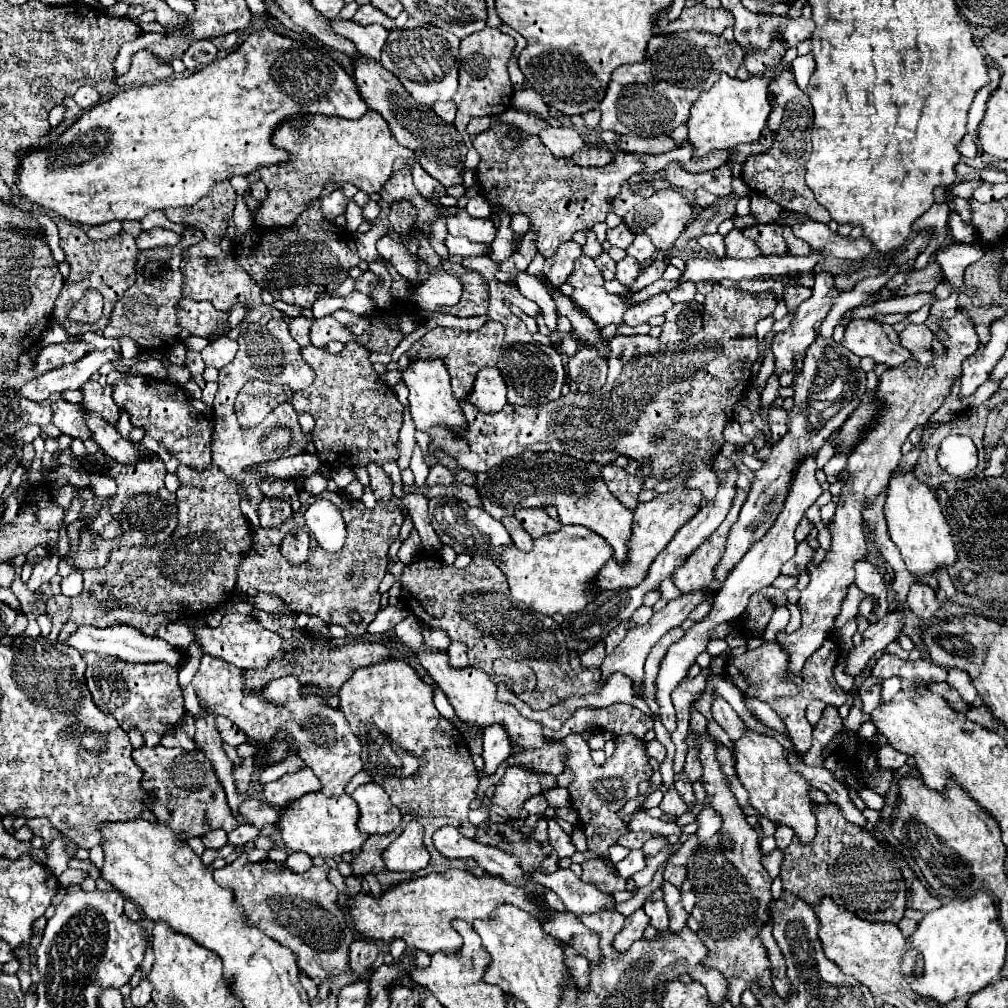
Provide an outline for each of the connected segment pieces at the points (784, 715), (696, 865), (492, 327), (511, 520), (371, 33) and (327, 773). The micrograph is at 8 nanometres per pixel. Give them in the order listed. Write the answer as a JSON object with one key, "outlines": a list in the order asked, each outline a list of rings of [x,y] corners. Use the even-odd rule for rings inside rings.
{"outlines":[[[[828,637],[824,645],[806,661],[802,673],[796,677],[788,677],[788,657],[776,641],[770,641],[762,643],[756,649],[746,651],[744,655],[730,657],[726,661],[726,675],[746,697],[756,697],[770,703],[772,709],[778,713],[778,717],[786,723],[788,733],[792,733],[794,747],[800,753],[806,753],[812,745],[812,727],[804,715],[808,703],[821,700],[826,705],[837,708],[846,703],[846,693],[834,679],[836,661],[838,661],[838,643],[834,641],[834,637]]],[[[708,733],[696,735],[694,739],[700,743],[700,761],[704,765],[702,781],[706,793],[712,797],[712,807],[722,815],[722,829],[708,841],[700,843],[694,855],[688,859],[688,879],[694,885],[694,895],[698,903],[692,911],[692,917],[700,923],[698,937],[706,945],[708,953],[702,961],[704,967],[720,971],[728,981],[728,1001],[732,1005],[740,1003],[740,993],[750,989],[752,985],[760,985],[770,991],[770,961],[762,941],[758,939],[760,927],[766,923],[770,915],[770,885],[772,879],[768,871],[760,863],[760,847],[756,831],[746,823],[744,813],[730,791],[724,773],[716,761],[716,739]]],[[[486,321],[480,331],[462,331],[462,329],[448,329],[448,327],[436,327],[428,331],[420,341],[416,341],[410,347],[410,361],[414,359],[434,359],[440,357],[452,377],[452,389],[458,401],[466,401],[468,393],[472,391],[474,379],[478,369],[482,367],[494,367],[498,361],[498,353],[504,339],[504,325],[498,321]]],[[[502,517],[500,519],[502,521],[502,525],[506,527],[506,531],[508,531],[508,535],[512,537],[512,541],[514,541],[514,545],[518,547],[518,549],[522,549],[522,551],[530,551],[532,549],[532,537],[520,527],[520,523],[516,521],[516,517]]],[[[338,21],[338,23],[332,23],[332,29],[336,33],[340,33],[342,37],[354,41],[356,49],[364,55],[364,57],[370,57],[374,61],[380,61],[380,53],[382,53],[382,47],[386,43],[386,37],[388,37],[388,31],[380,25],[358,25],[354,21]]],[[[204,655],[192,685],[204,709],[228,717],[248,735],[248,739],[264,741],[276,737],[280,731],[290,735],[290,743],[296,747],[298,757],[302,757],[320,779],[324,795],[342,795],[350,779],[362,771],[362,745],[360,739],[350,731],[344,713],[328,707],[320,695],[314,695],[308,687],[302,687],[296,677],[276,679],[260,693],[246,697],[242,669],[236,669],[232,663],[222,659]]]]}

